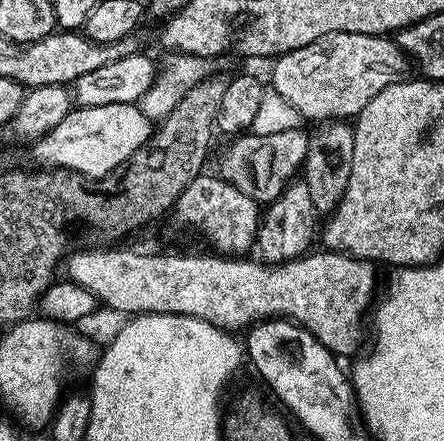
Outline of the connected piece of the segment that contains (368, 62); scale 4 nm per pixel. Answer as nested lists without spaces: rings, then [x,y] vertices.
[[[335,32],[310,42],[310,46],[275,57],[270,88],[300,112],[305,121],[355,118],[374,94],[405,79],[404,61],[403,49],[387,35]]]

